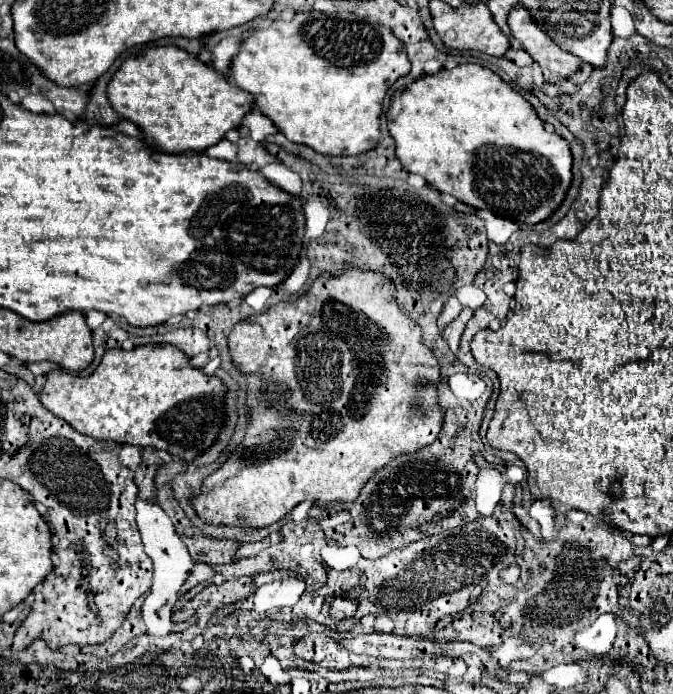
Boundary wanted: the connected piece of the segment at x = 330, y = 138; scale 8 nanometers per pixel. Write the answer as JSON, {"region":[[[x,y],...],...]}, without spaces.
{"region":[[[305,11],[305,13],[297,13],[291,21],[273,21],[267,29],[257,29],[253,31],[247,39],[241,41],[239,45],[239,51],[237,55],[231,59],[231,77],[233,77],[233,83],[237,87],[241,87],[243,91],[251,93],[253,99],[255,99],[255,107],[265,115],[269,117],[277,129],[293,143],[305,143],[309,145],[311,149],[315,149],[317,153],[323,153],[323,155],[359,155],[359,153],[365,153],[367,149],[373,149],[377,145],[377,139],[379,139],[379,115],[381,115],[381,101],[383,101],[383,95],[387,93],[387,89],[395,83],[395,79],[399,79],[401,75],[409,73],[411,69],[411,63],[403,51],[403,45],[401,41],[397,41],[393,37],[393,33],[383,27],[383,25],[373,25],[373,23],[367,23],[363,21],[361,17],[349,13],[349,11],[337,11],[337,13],[317,13],[317,11]]]}

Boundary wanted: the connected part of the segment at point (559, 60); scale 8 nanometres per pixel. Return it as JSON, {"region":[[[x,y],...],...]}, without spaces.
{"region":[[[513,5],[507,17],[507,25],[511,29],[511,35],[523,45],[523,49],[533,57],[535,63],[543,69],[545,81],[553,79],[567,79],[573,71],[579,69],[583,63],[575,55],[563,51],[557,47],[527,15],[525,7]]]}

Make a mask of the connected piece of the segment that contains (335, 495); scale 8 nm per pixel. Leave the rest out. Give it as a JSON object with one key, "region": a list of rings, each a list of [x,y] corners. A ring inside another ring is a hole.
{"region":[[[345,265],[341,275],[323,273],[315,279],[311,289],[297,297],[291,303],[277,303],[269,307],[261,315],[251,315],[239,321],[233,331],[229,333],[229,355],[233,365],[245,375],[247,379],[247,409],[249,409],[249,427],[245,433],[245,451],[235,451],[229,459],[209,477],[205,477],[203,487],[209,487],[207,493],[199,491],[199,495],[191,497],[191,505],[197,517],[209,525],[227,525],[227,527],[251,527],[261,529],[273,525],[275,521],[283,519],[295,505],[311,499],[319,507],[331,507],[333,503],[349,503],[355,501],[369,477],[389,465],[389,461],[397,459],[405,453],[415,453],[427,445],[431,445],[441,427],[445,409],[439,405],[437,399],[437,385],[439,385],[439,361],[431,349],[421,341],[421,327],[409,319],[405,311],[401,311],[397,303],[397,289],[391,277],[383,273],[355,269],[355,265]],[[297,421],[303,421],[303,431],[295,427]]]}

